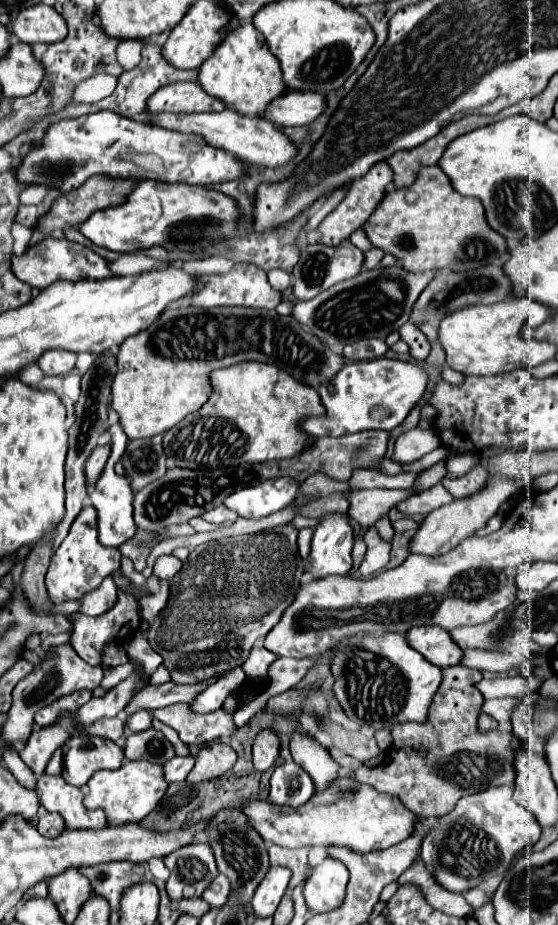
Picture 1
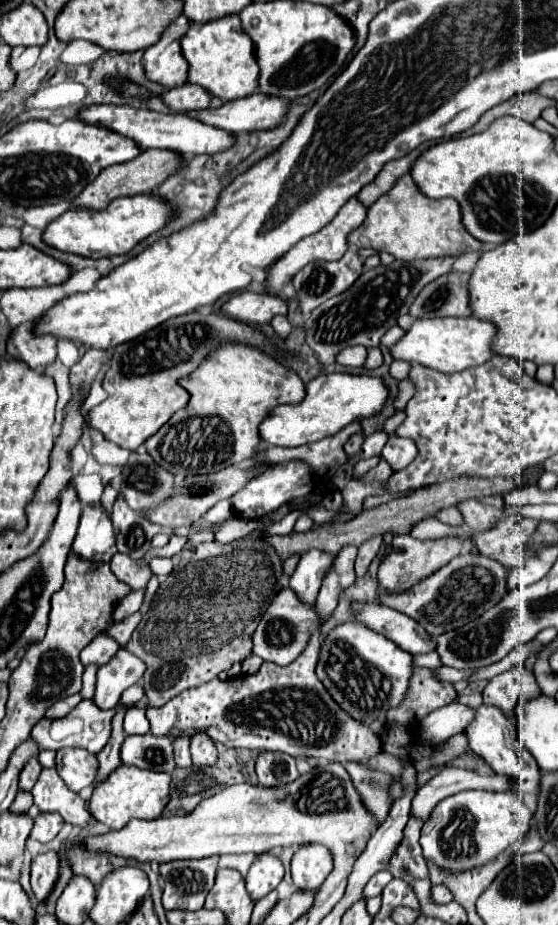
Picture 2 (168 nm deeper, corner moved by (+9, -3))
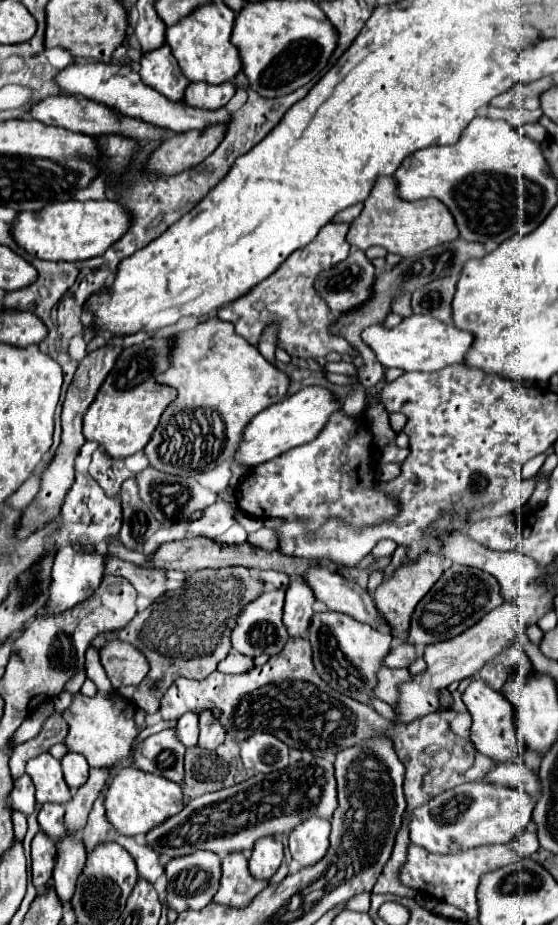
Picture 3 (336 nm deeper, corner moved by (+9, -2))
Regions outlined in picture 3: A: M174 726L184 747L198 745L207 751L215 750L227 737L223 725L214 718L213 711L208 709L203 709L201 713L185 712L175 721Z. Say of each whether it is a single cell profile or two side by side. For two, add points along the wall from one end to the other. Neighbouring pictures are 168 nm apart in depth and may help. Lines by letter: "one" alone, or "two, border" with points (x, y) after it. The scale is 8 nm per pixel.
A: two, border (199, 713), (199, 729), (197, 744)

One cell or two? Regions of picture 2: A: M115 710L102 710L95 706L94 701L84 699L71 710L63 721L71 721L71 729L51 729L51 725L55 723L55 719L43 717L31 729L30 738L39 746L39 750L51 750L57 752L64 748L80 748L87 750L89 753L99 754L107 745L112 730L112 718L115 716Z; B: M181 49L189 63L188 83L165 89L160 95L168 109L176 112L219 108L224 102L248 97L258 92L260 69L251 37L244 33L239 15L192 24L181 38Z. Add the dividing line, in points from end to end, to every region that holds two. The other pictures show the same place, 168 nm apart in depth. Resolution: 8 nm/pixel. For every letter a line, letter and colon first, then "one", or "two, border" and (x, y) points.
A: one
B: two, border (188, 82), (199, 84), (223, 102)

